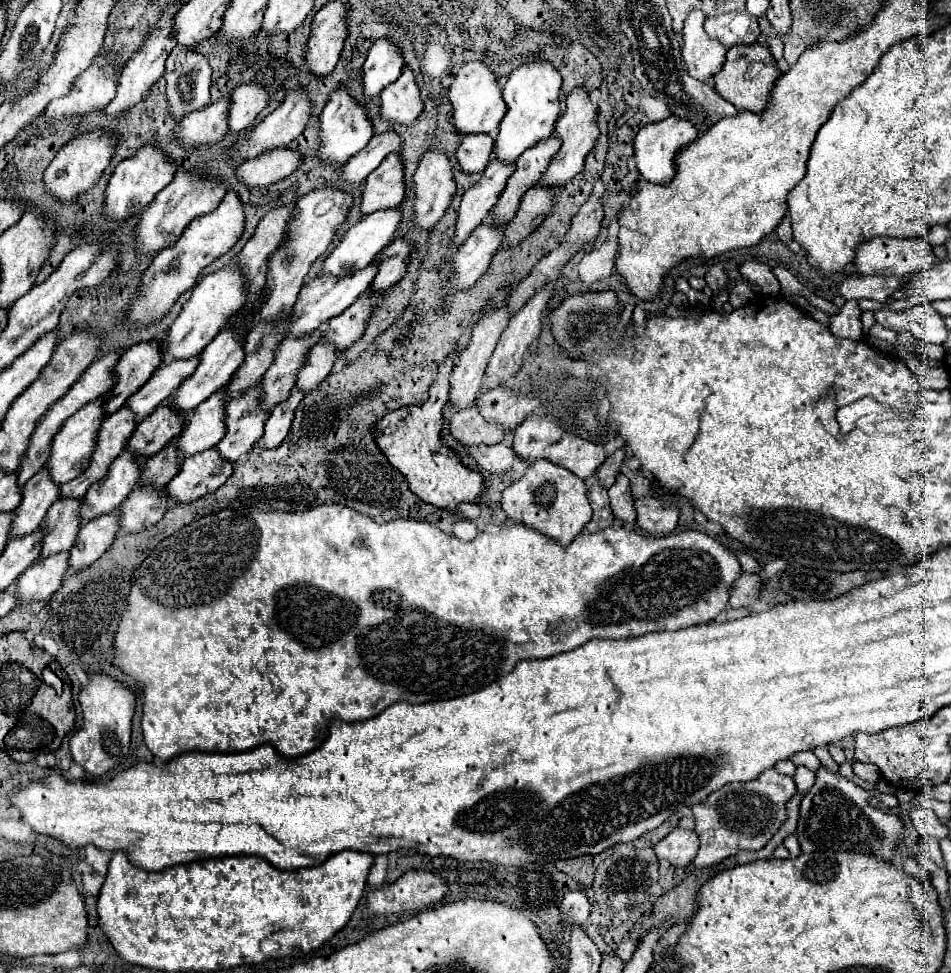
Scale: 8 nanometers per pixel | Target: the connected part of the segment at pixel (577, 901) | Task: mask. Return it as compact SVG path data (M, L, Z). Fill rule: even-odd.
M568 892L562 898L562 906L560 906L560 922L562 926L584 926L590 914L590 902L588 896L584 892Z

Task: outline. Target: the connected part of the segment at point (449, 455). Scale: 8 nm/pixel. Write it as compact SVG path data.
M458 346L444 364L440 364L438 372L432 378L430 386L430 400L422 406L406 406L388 416L380 418L372 426L372 434L376 436L376 446L384 452L388 464L394 464L398 472L408 480L412 492L426 504L444 508L448 512L456 512L456 504L460 502L476 502L482 494L484 478L478 472L468 470L462 466L460 458L440 442L440 428L442 428L442 406L448 398L448 380L456 364L456 356L464 346Z

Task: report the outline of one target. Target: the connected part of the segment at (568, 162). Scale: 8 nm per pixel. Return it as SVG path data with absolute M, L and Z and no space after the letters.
M574 88L566 98L566 110L562 112L562 116L556 122L556 136L560 136L562 146L554 154L554 158L552 158L546 174L542 176L540 184L544 184L544 186L562 186L568 180L572 180L584 168L584 158L594 148L596 138L600 134L598 124L596 124L596 116L598 116L598 106L592 104L588 92L584 88Z

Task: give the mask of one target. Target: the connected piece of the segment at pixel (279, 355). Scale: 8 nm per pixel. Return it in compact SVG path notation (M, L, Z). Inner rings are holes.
M324 326L304 340L284 340L276 350L276 360L262 378L264 394L262 402L266 406L276 406L278 402L290 396L290 390L296 386L296 372L304 360L308 360L308 348L324 338Z

